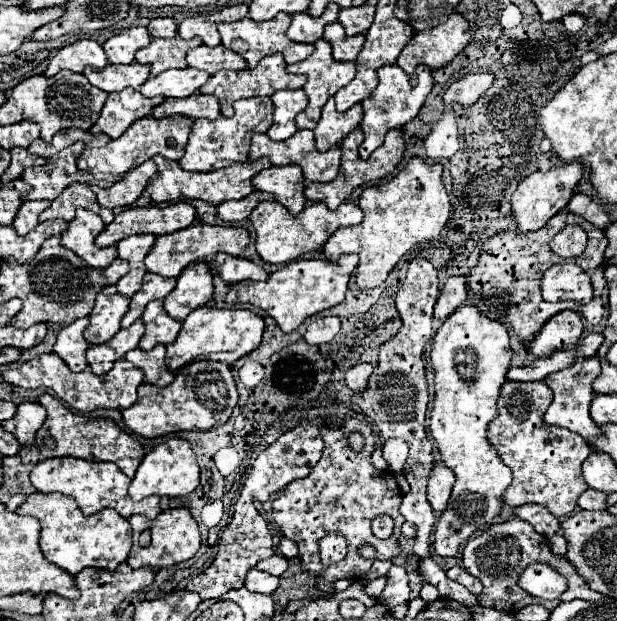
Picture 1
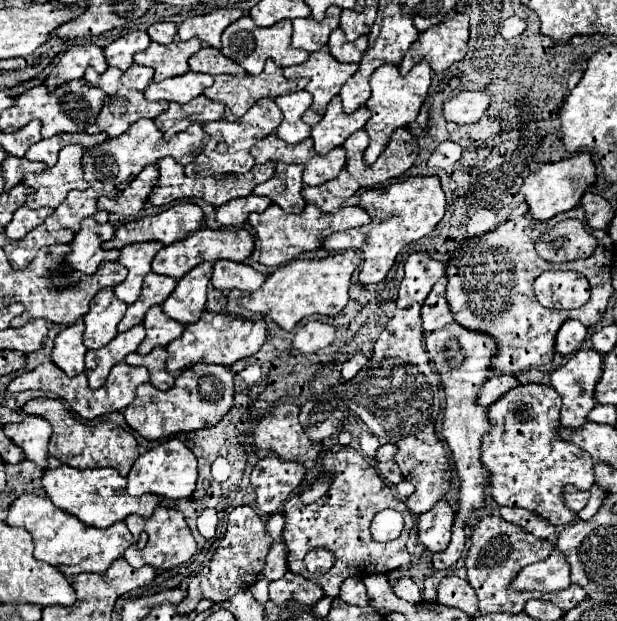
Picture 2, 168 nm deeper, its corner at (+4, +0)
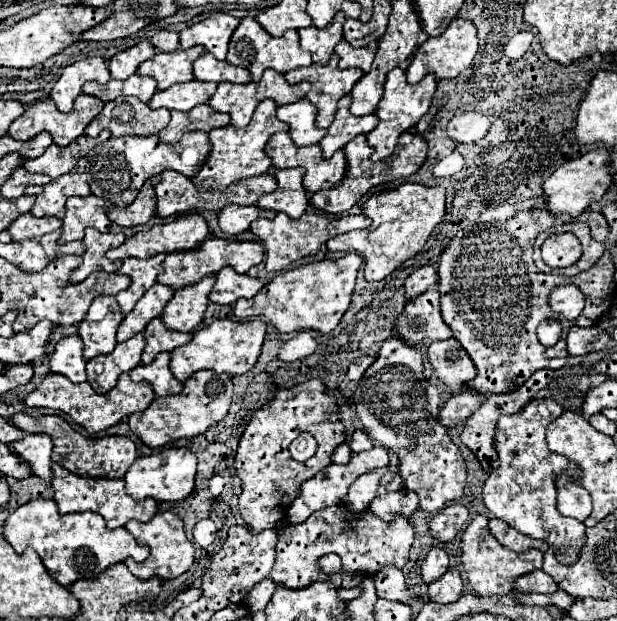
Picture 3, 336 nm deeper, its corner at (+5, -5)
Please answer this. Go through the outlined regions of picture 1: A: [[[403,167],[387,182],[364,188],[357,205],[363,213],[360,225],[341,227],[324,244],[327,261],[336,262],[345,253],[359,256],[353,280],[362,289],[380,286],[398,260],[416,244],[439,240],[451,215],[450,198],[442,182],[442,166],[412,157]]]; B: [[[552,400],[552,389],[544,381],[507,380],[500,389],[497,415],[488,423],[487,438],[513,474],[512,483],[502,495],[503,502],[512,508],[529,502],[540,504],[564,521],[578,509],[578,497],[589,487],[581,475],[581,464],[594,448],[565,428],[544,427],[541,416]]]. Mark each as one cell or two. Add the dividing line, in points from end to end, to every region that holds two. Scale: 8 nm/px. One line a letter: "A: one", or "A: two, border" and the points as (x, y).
A: one
B: one

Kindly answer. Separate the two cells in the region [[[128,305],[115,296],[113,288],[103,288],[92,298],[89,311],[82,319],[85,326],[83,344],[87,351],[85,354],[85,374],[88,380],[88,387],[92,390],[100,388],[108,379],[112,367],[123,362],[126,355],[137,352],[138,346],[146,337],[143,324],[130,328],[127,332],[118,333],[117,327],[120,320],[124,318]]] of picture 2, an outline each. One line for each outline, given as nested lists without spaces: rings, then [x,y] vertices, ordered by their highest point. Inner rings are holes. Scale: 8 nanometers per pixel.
[[[103,288],[92,298],[89,311],[82,319],[85,326],[83,344],[86,349],[103,348],[118,335],[117,327],[128,305],[115,296],[113,288]]]
[[[143,324],[130,328],[127,332],[118,333],[109,344],[98,349],[87,349],[85,354],[85,374],[88,387],[100,388],[108,379],[112,367],[123,362],[126,355],[137,352],[138,346],[146,337]]]

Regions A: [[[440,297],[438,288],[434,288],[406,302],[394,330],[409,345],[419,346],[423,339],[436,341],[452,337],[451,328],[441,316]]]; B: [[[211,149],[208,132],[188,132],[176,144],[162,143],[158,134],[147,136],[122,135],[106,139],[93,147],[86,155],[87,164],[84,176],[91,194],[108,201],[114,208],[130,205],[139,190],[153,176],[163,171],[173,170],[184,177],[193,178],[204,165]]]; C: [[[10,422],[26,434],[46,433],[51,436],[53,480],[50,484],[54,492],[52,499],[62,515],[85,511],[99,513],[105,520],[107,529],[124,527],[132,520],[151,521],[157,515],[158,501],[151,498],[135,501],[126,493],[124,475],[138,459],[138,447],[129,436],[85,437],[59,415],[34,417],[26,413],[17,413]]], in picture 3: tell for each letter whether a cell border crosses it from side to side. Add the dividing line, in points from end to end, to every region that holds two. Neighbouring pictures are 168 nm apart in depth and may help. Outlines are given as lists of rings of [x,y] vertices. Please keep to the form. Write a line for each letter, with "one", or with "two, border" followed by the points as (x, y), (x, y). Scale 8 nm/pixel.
A: one
B: one
C: two, border (52, 462), (57, 461), (64, 468), (81, 476), (123, 478)

